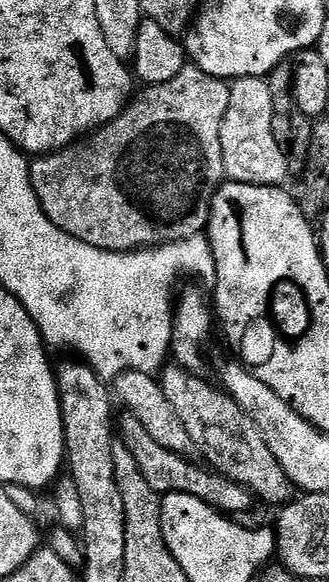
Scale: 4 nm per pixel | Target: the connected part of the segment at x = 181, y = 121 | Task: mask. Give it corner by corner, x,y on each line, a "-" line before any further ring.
185,67
169,83
160,85
149,85
142,90
144,93
139,98
132,100
124,108
122,113
117,114
111,122
102,126
98,131
84,136
82,139
70,144
65,149
58,150
46,155
39,155
30,162
29,174
31,186
43,214
52,221
61,231
68,233
75,240
80,240
89,247
104,249
113,253
130,253
140,249
153,249
157,245
168,245
174,241
185,241
189,237
196,236
200,232
201,225
191,218
191,208
195,205
195,196
199,193
199,184
203,181
203,141
199,138
199,133
207,133
218,130
223,115
229,105
229,95
231,86
222,77
214,77
205,71
194,67

